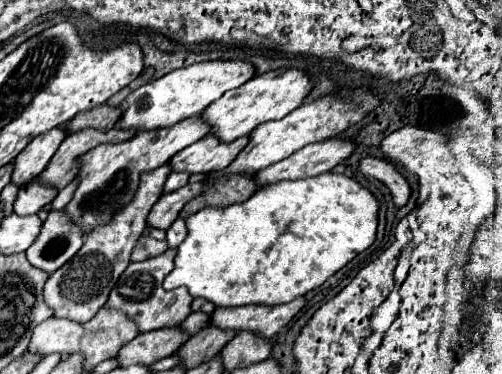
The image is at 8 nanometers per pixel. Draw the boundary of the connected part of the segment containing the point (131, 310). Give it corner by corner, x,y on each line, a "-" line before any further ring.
169,248
167,252
163,252
157,258
149,258
143,262
131,262
125,272
119,276
117,284
113,286
107,306
123,310
131,320
135,320
137,328
141,332
149,332
149,330
159,330
165,326
179,326
189,314
191,314
191,294
187,292
187,288
177,288
171,292
165,292
161,282
163,278
169,274
173,258
175,258
177,250

